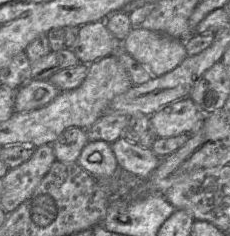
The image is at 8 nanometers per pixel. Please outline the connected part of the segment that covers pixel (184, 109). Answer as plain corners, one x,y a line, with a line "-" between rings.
188,96
164,106
150,117
158,138
192,134
201,124
204,113

